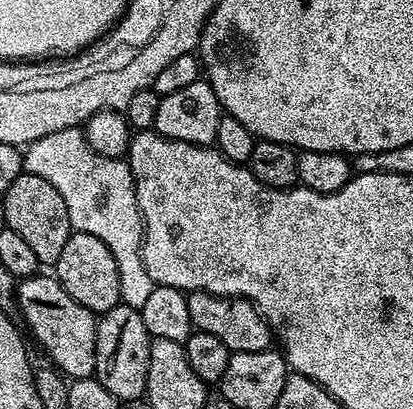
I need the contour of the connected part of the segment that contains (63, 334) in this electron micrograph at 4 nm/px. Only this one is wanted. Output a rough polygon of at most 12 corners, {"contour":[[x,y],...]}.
{"contour":[[50,273],[21,280],[16,311],[63,375],[96,365],[95,312]]}

